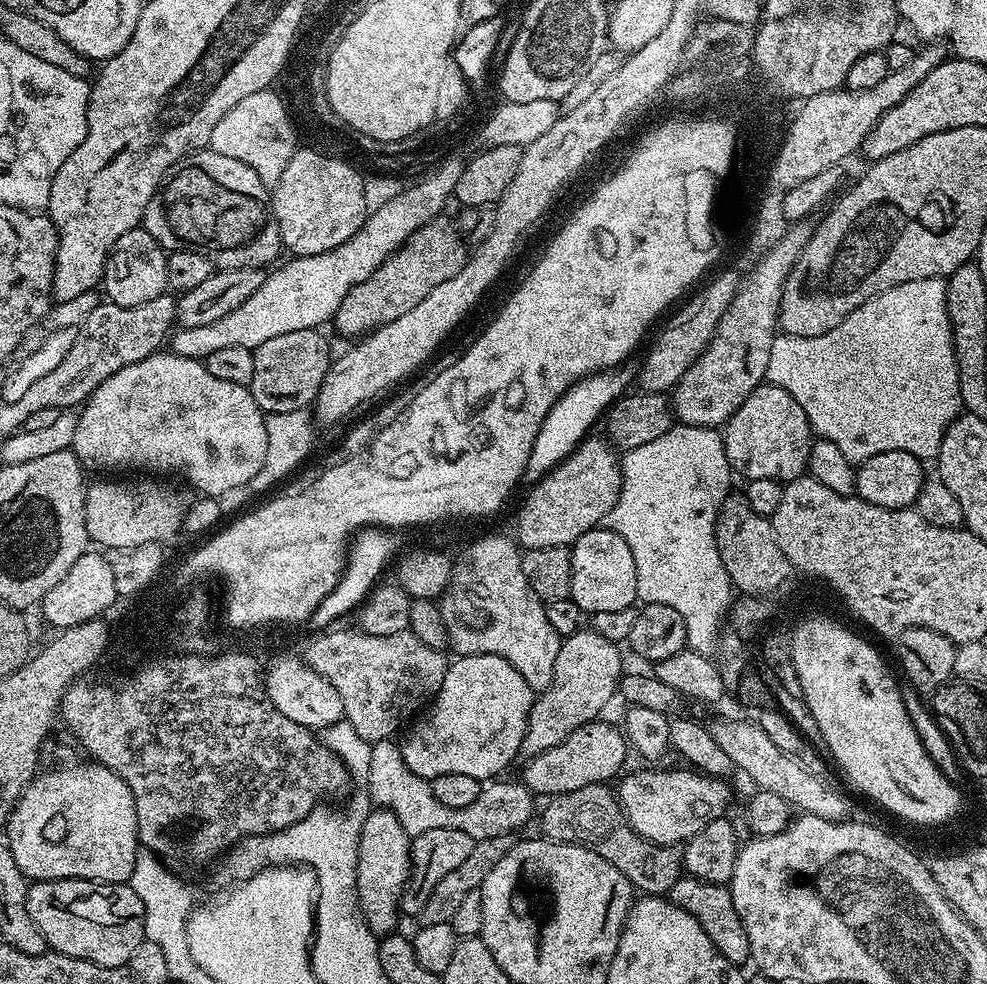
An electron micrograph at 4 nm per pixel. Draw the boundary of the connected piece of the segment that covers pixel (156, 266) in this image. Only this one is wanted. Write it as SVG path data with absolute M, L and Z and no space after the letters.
M143 226L122 234L122 238L118 238L118 242L109 252L104 267L102 292L107 303L142 306L142 302L154 302L154 298L165 295L169 291L166 278L167 261L168 253Z

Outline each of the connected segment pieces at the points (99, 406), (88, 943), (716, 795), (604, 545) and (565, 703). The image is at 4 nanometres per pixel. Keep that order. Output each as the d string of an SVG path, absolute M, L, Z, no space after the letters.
M161 350L154 353L153 356L142 358L142 362L134 362L130 366L118 370L118 374L106 378L106 382L102 382L102 386L98 386L98 390L94 390L91 396L84 401L79 413L78 430L74 430L74 442L70 451L88 470L91 468L141 468L144 471L141 473L144 474L173 472L176 476L185 476L197 488L197 493L224 498L227 492L228 495L235 493L236 489L241 488L246 482L250 482L250 478L254 478L254 474L258 474L258 470L262 470L262 462L266 462L266 422L264 421L266 414L258 406L258 402L254 402L251 387L234 382L222 382L222 378L214 378L214 374L210 374L210 370L206 370L203 362L182 358L177 352L171 350Z
M38 880L28 885L26 910L42 930L49 949L63 956L123 968L144 939L146 910L131 883L101 884L95 880Z
M684 770L688 772L632 772L624 781L621 782L620 788L618 787L618 799L620 807L624 810L624 816L628 819L630 825L641 836L643 840L649 840L652 844L659 844L661 846L680 846L685 842L692 839L694 834L698 834L710 822L721 819L729 811L728 799L731 798L732 792L727 788L725 781L720 778L713 778L705 776L695 770Z
M607 526L591 528L570 545L572 594L570 599L586 614L602 610L626 610L637 603L638 578L630 546Z
M581 630L575 632L573 636L565 636L561 639L550 686L545 692L539 693L532 702L526 734L520 747L520 751L525 757L537 756L550 750L550 746L558 746L558 742L566 742L566 738L570 738L570 734L574 734L574 730L586 726L603 713L600 711L611 702L612 695L614 697L617 695L620 687L622 675L620 651L621 649L617 645L611 644L609 640L591 630Z

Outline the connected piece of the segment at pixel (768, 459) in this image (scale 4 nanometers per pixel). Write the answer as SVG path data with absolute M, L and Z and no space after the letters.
M767 382L759 384L750 394L750 398L746 398L746 402L742 402L742 406L738 406L738 410L734 410L731 418L722 425L722 435L726 458L739 475L740 472L744 475L745 481L770 478L787 482L796 480L808 472L814 433L808 424L806 410L802 410L802 406L798 406L798 402L794 402L794 398L790 398L790 394L782 390L782 386L774 386Z

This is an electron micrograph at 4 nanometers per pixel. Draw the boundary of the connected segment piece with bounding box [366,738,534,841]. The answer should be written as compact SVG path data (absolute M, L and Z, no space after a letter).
M389 738L377 740L372 744L370 750L370 762L366 773L368 780L367 795L373 805L387 810L402 822L402 830L406 830L409 838L418 834L426 834L426 830L462 830L470 834L470 838L476 841L486 838L498 838L516 834L516 831L527 822L532 816L533 793L523 782L511 784L510 781L500 778L495 782L488 782L483 785L475 802L470 806L461 808L447 808L434 798L434 790L431 783L423 780L410 766L406 766L404 756L400 753L397 741Z

